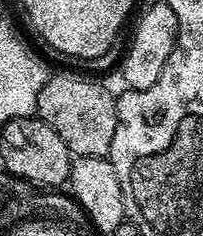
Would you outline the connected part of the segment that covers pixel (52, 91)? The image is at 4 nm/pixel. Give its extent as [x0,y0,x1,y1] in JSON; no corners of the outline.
[35,72,118,157]

